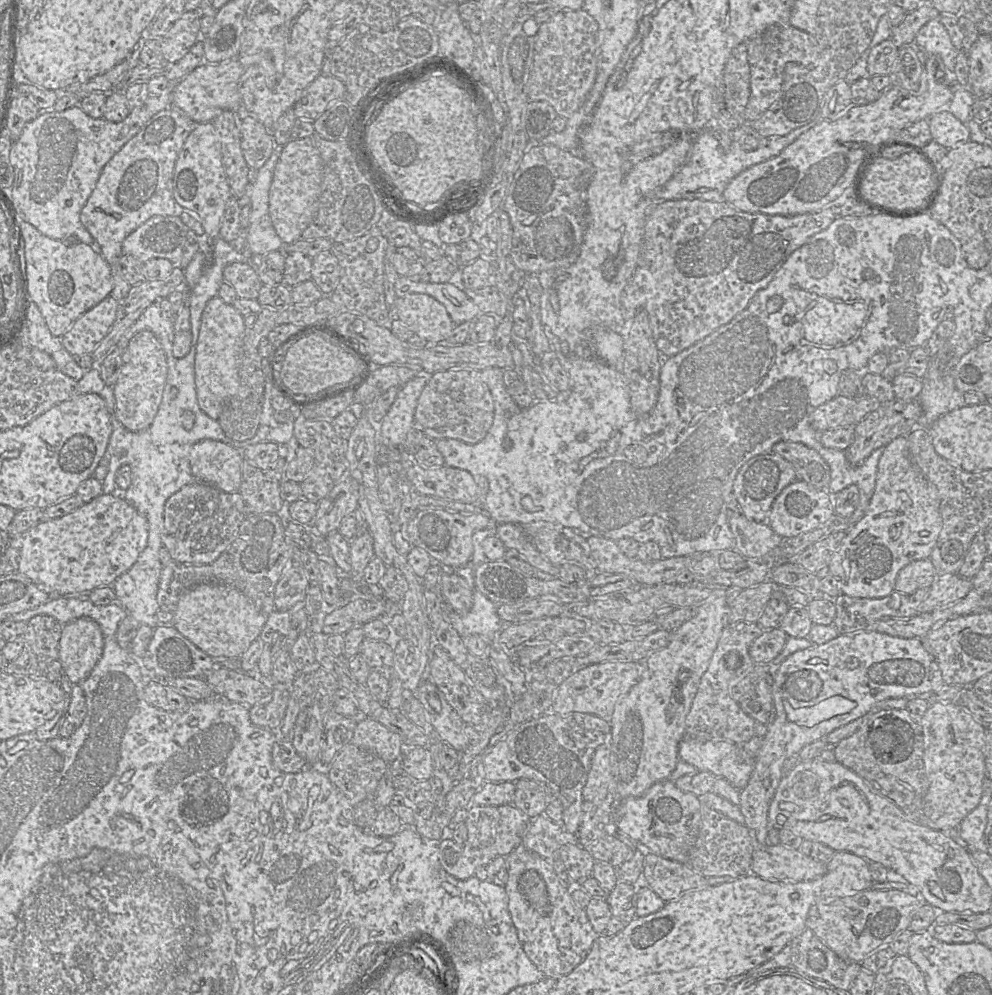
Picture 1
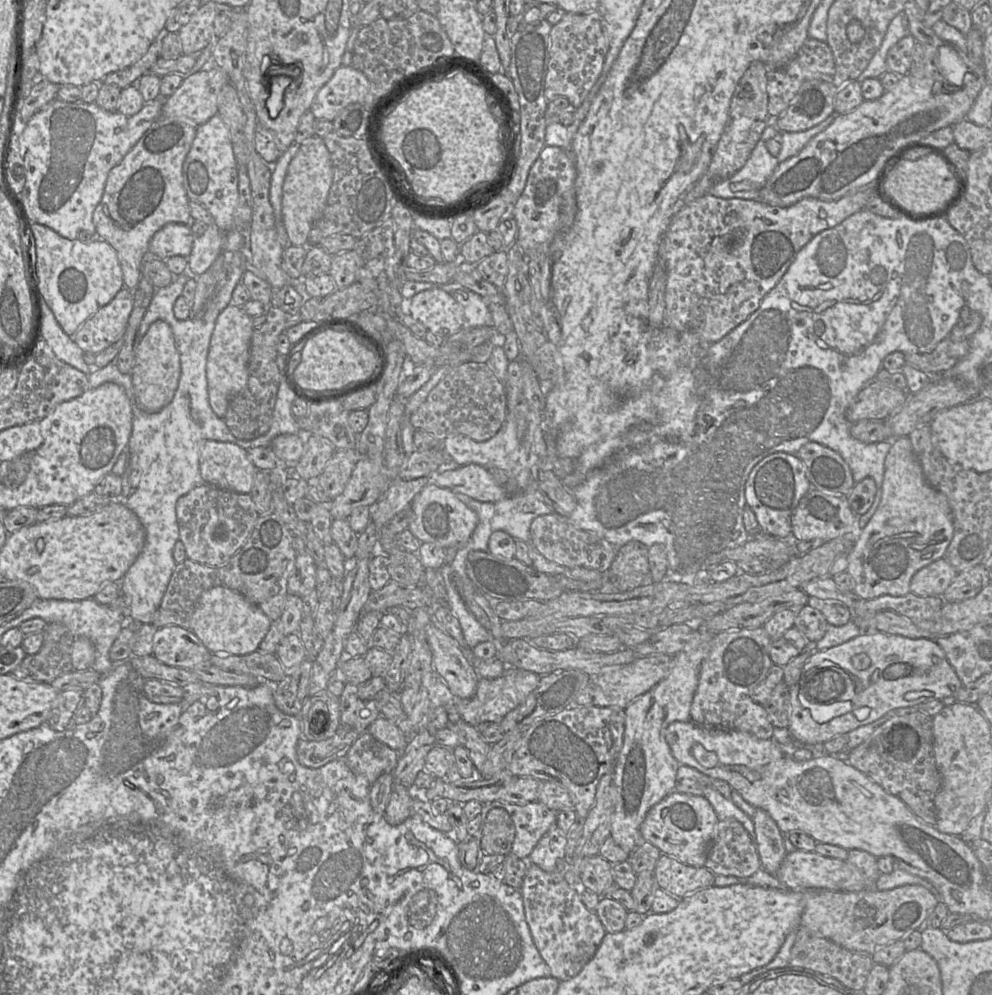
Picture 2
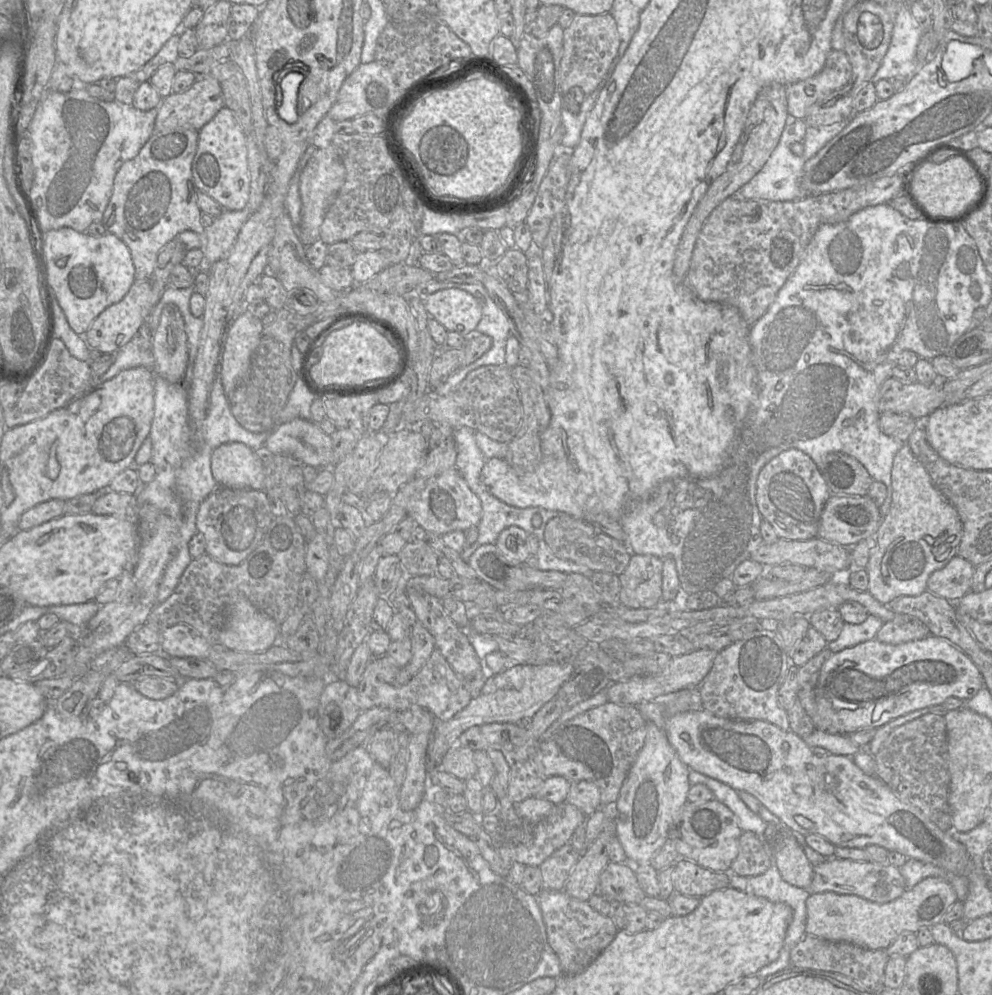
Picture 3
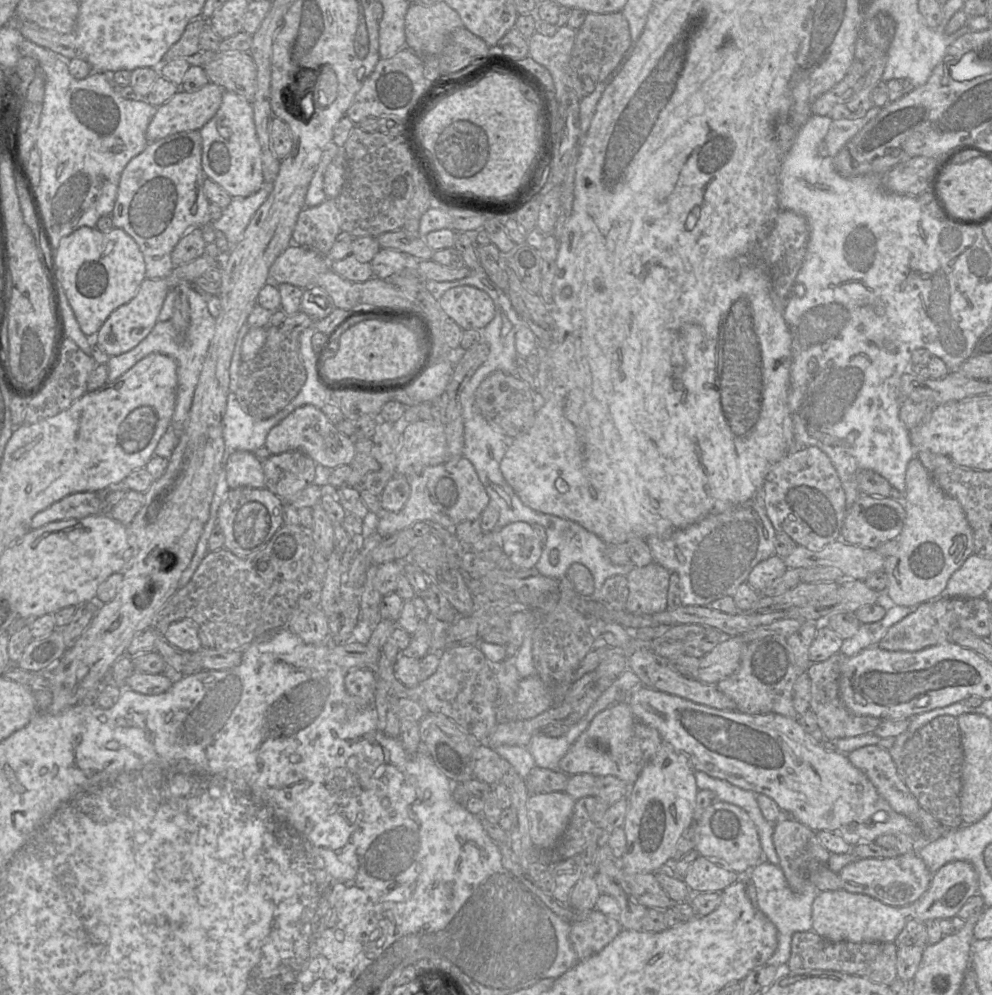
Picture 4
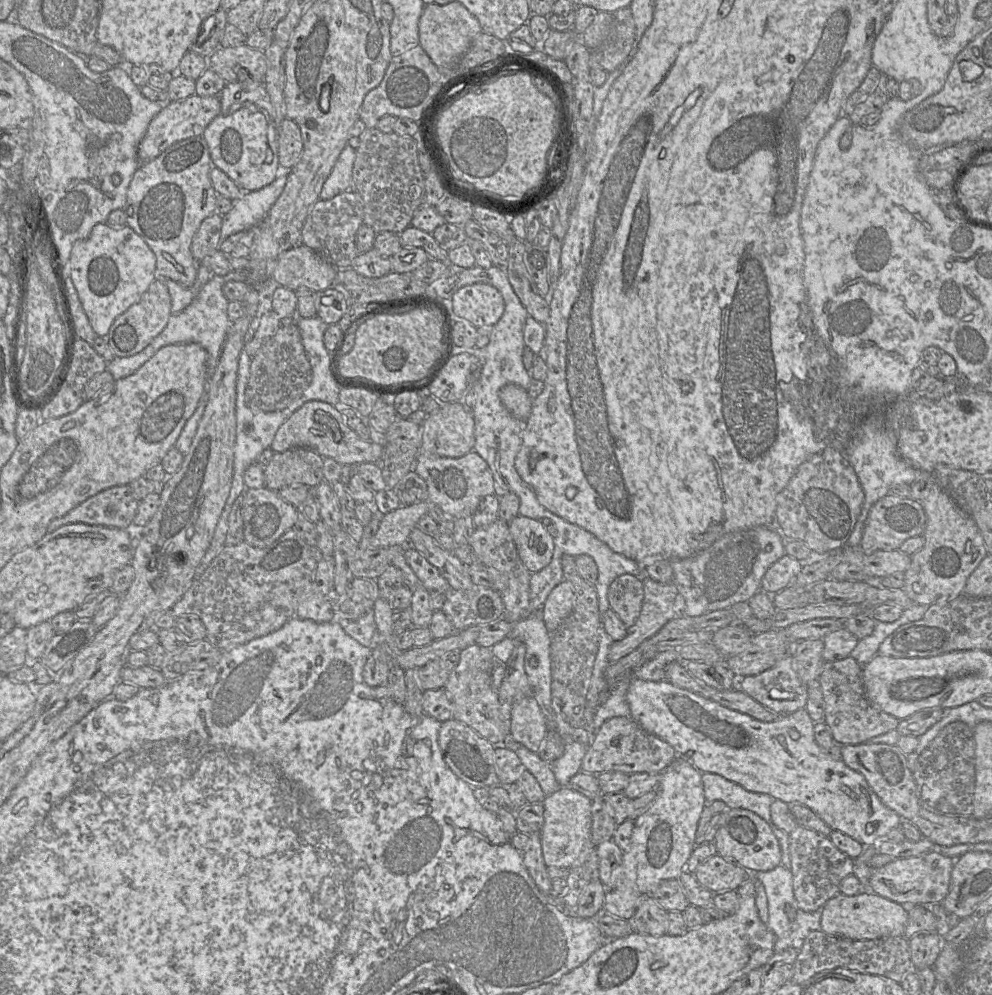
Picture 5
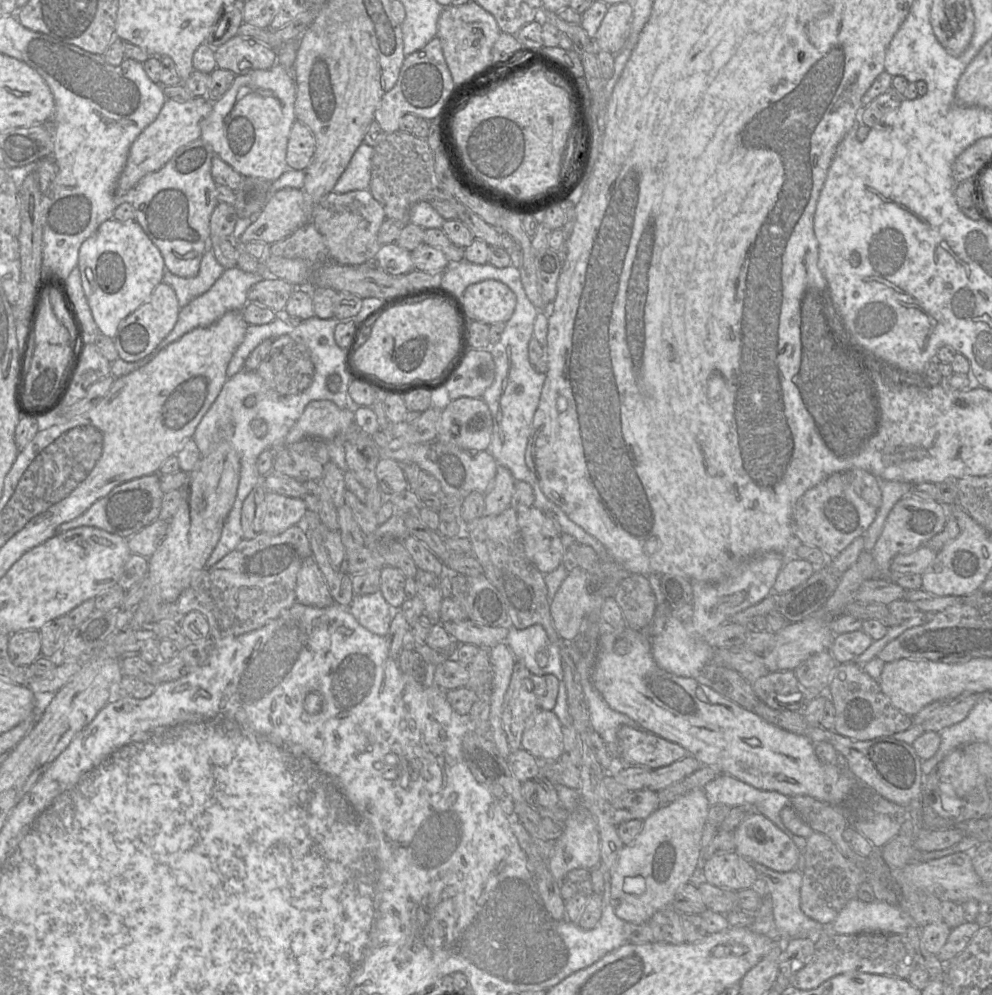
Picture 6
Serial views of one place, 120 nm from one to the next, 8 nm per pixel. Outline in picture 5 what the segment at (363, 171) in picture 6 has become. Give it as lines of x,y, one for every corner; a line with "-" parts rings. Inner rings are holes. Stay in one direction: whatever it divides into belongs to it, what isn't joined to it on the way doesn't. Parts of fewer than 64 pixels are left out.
349,145
343,148
330,175
323,184
319,199
332,199
342,192
351,190
355,155
355,148

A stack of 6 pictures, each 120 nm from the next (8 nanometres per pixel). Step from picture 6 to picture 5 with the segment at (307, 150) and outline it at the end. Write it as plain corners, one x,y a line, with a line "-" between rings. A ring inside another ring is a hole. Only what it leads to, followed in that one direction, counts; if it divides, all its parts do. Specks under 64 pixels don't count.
284,118
279,127
278,159
283,167
292,169
303,151
299,126
291,119

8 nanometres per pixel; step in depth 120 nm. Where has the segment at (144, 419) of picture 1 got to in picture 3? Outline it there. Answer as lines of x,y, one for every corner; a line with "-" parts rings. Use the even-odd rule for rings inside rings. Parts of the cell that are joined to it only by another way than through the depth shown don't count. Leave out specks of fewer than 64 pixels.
168,303
152,336
153,371
169,382
185,380
188,346
185,321
178,306

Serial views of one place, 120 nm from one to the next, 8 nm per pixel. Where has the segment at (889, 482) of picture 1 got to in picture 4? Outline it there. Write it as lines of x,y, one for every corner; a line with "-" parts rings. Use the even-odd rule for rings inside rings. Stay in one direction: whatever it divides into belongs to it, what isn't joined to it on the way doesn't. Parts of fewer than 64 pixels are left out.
916,456
907,465
905,482
903,501
906,518
900,535
895,538
899,541
900,548
896,555
885,558
883,571
887,574
888,584
879,593
885,593
891,605
916,607
945,596
944,590
951,575
974,554
974,540
973,531
960,504
938,486

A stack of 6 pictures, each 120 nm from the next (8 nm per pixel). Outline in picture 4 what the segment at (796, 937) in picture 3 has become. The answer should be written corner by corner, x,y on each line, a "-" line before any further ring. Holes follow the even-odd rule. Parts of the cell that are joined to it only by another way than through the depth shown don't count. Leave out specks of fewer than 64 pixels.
762,861
752,868
749,871
749,876
757,892
756,907
777,929
778,946
774,954
766,961
766,964
787,966
791,955
792,936
797,932
812,930
812,905
820,891
813,884
808,884
801,894
794,893
781,867
767,861

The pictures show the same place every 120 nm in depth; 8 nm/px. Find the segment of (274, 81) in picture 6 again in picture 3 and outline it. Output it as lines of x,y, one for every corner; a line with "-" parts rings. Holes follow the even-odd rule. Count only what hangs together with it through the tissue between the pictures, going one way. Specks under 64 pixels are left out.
227,106
199,130
197,151
193,159
192,173
197,190
218,201
224,210
241,210
247,206
250,195
247,134
234,113

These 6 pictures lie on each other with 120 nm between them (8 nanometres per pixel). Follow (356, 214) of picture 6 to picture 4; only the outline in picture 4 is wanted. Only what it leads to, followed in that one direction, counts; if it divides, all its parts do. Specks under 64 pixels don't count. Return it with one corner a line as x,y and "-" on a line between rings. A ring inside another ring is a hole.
326,199
314,207
304,207
298,215
292,240
326,257
341,233
341,215
336,199

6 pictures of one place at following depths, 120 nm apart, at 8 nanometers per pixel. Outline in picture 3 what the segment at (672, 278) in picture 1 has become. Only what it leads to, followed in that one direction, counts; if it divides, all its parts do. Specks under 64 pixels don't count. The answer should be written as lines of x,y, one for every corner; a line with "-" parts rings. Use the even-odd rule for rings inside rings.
898,172
846,190
806,195
794,201
753,200
737,196
727,198
712,210
705,221
684,282
700,300
734,307
751,325
768,310
779,290
795,272
819,226
843,222
866,207
886,204
903,194
901,186
906,173

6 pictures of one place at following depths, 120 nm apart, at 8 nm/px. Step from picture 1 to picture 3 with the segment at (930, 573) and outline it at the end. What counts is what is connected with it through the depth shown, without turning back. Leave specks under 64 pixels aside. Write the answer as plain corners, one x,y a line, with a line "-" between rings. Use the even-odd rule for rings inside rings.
955,556
943,568
934,571
927,580
927,591
958,601
971,590
975,566
966,559

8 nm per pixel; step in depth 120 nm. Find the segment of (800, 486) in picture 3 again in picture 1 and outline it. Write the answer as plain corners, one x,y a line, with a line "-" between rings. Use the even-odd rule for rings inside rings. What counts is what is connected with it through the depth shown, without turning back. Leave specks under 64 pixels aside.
764,453
753,457
741,467
734,481
733,493
748,519
767,523
775,499
784,488
797,480
798,475
790,462
777,454

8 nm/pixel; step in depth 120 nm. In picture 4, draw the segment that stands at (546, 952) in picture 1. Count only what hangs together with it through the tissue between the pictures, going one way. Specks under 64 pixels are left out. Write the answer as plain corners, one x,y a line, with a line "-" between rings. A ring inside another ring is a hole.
576,910
576,920
570,923
569,939
580,960
600,952
622,930
617,918
599,910

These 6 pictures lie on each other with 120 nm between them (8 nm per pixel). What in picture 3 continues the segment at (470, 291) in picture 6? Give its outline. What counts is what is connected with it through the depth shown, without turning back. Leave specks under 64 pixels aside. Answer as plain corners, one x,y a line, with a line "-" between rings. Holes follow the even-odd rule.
458,288
441,289
422,297
430,317
438,321
448,332
469,337
475,333
482,318
482,307
470,293

